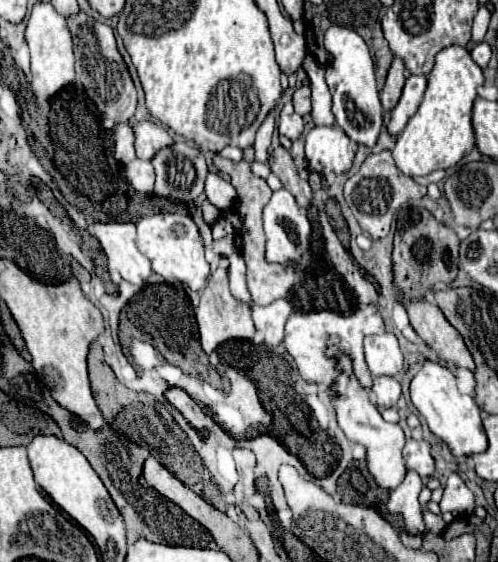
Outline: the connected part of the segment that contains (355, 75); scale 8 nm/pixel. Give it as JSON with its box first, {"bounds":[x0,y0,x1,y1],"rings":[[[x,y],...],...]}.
{"bounds":[324,25,382,147],"rings":[[[332,25],[324,35],[324,47],[332,55],[332,63],[326,69],[326,83],[334,89],[332,111],[342,131],[356,143],[374,147],[382,129],[382,105],[374,79],[374,61],[364,39],[346,27]]]}

